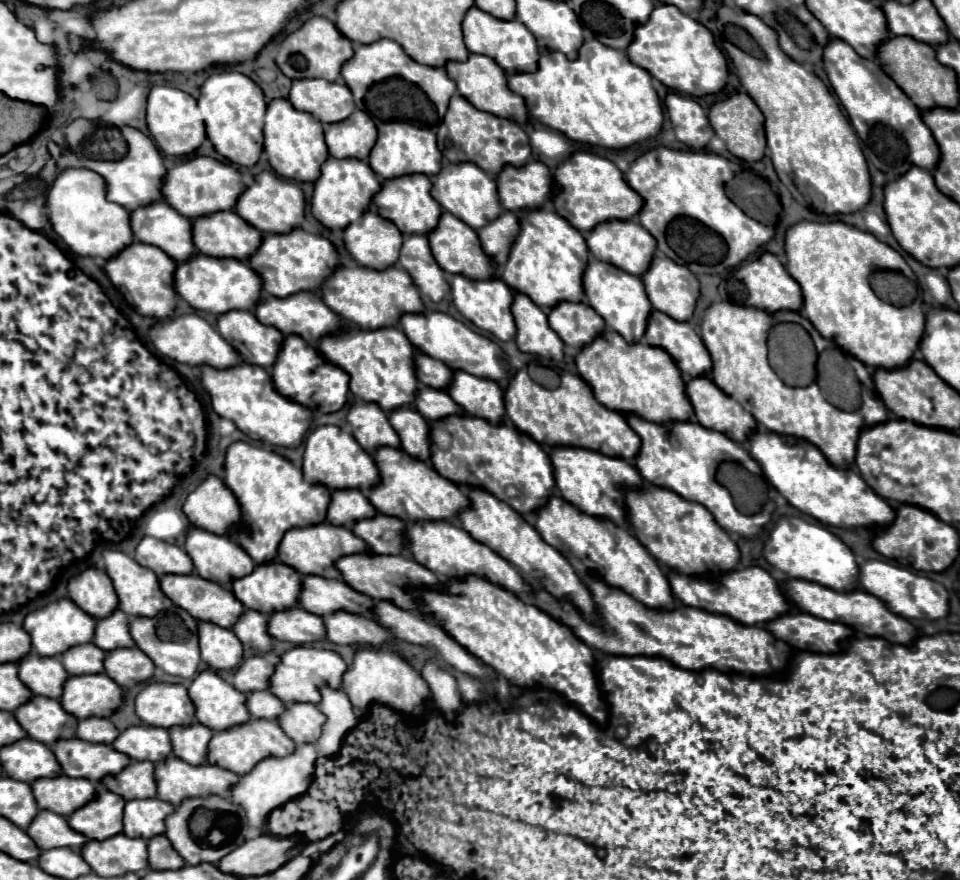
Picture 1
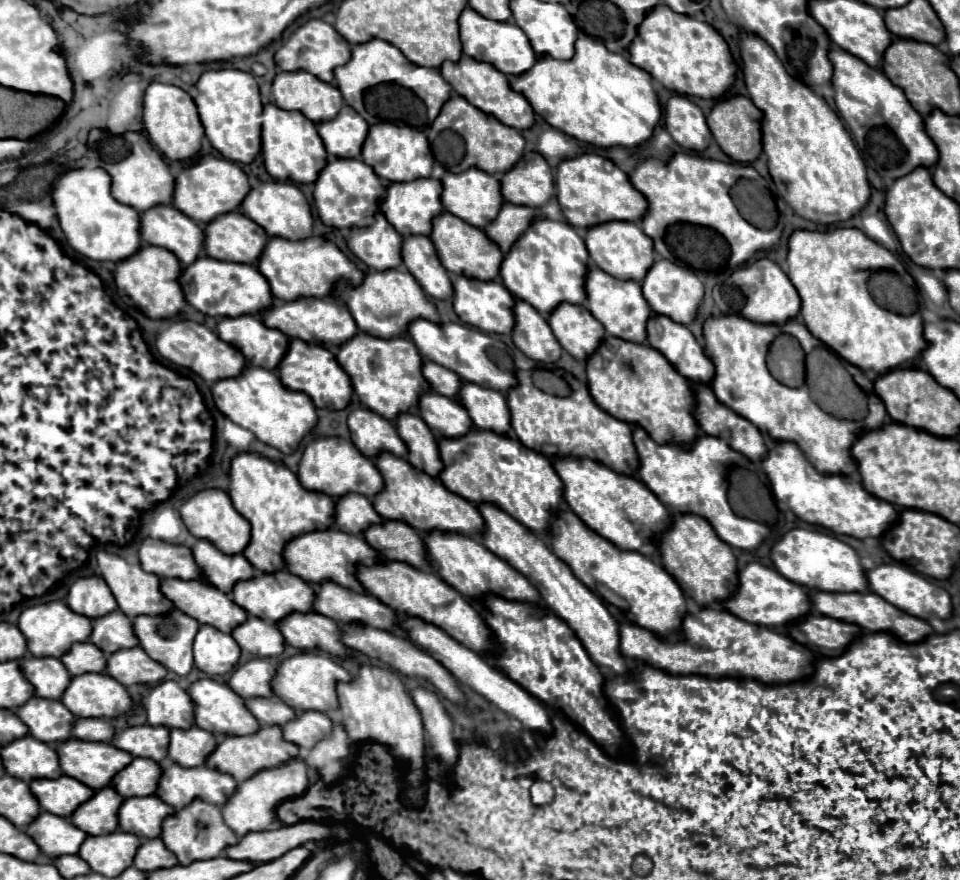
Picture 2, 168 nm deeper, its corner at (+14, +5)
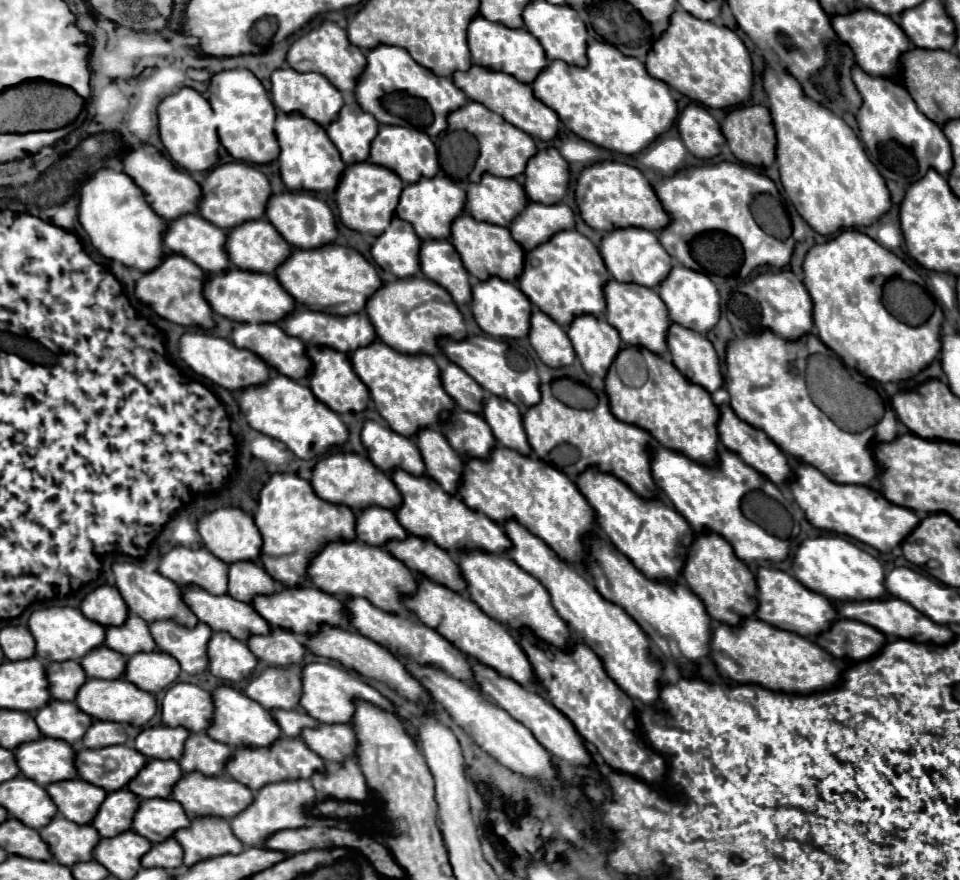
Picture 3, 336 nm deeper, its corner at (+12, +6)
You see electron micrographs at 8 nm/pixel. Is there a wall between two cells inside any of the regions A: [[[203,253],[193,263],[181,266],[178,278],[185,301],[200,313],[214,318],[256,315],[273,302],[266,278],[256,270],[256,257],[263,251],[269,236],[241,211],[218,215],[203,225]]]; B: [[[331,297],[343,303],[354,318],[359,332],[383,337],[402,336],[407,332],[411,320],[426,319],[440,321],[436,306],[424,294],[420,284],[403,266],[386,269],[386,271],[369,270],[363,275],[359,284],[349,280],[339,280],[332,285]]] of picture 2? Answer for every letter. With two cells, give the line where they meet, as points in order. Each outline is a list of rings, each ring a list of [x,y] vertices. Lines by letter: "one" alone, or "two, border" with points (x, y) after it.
A: two, border (203, 253), (219, 260), (245, 262), (255, 265)
B: one

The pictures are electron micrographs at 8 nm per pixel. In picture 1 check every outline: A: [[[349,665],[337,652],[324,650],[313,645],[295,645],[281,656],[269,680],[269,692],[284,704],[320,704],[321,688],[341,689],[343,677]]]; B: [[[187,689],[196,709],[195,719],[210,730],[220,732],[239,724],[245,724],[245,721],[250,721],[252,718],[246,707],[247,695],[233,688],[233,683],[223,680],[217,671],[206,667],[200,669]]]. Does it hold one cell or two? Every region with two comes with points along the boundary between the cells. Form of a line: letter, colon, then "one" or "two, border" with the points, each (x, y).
A: one
B: one

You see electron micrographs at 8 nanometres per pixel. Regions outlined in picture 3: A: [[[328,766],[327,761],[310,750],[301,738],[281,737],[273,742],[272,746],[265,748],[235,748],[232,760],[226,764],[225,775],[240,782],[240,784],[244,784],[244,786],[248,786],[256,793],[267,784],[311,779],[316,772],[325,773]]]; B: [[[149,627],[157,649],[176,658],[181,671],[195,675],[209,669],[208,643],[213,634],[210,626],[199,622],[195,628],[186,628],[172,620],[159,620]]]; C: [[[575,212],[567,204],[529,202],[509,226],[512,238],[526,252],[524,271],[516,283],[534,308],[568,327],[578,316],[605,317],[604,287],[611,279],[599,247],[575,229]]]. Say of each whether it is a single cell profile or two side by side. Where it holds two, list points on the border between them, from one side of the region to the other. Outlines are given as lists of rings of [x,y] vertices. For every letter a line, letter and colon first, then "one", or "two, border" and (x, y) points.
A: one
B: one
C: two, border (574, 229), (562, 229), (526, 252)

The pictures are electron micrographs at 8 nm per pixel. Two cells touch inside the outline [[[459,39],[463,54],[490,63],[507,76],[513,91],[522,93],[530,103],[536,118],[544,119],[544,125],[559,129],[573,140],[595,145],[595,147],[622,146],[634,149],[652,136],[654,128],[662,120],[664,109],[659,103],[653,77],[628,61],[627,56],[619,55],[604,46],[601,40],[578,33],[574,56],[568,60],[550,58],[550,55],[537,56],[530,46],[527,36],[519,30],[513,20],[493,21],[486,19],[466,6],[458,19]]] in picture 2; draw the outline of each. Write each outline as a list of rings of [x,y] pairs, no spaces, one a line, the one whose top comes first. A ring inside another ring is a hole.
[[[466,6],[460,13],[458,25],[463,54],[477,61],[490,63],[498,71],[504,73],[505,76],[520,75],[522,72],[528,71],[537,61],[538,56],[530,46],[530,41],[512,19],[493,21],[482,17],[474,9]]]
[[[578,33],[574,56],[568,60],[539,56],[535,65],[520,75],[507,75],[513,91],[522,93],[530,103],[536,118],[544,119],[544,125],[559,129],[573,140],[595,145],[595,147],[622,146],[634,149],[652,136],[654,128],[662,120],[664,109],[659,103],[653,77],[628,61],[627,56],[619,55],[604,46],[601,40]]]

